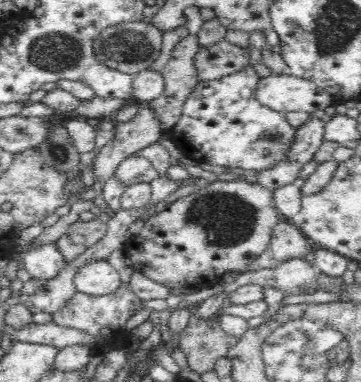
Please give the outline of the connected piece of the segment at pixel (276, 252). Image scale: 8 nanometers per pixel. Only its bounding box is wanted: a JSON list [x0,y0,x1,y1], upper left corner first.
[247,218,316,271]

